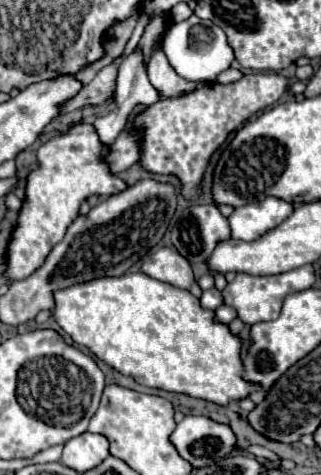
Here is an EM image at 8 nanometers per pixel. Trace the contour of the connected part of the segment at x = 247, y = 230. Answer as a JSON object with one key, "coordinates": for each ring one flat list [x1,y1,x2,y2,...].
{"coordinates":[[266,198,264,202,240,206,228,218,232,228,232,238,238,240,256,240,268,230,276,228,292,214,294,206,282,198]]}

